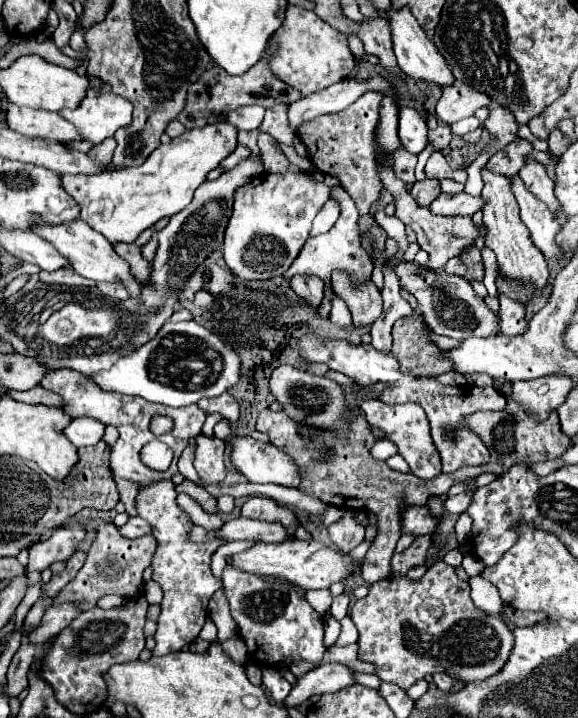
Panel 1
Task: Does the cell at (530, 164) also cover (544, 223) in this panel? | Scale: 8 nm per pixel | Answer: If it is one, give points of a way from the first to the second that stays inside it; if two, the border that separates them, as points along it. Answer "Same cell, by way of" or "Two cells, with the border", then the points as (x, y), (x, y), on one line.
Two cells, with the border (518, 174), (525, 182), (527, 189), (537, 199), (544, 201), (557, 216)

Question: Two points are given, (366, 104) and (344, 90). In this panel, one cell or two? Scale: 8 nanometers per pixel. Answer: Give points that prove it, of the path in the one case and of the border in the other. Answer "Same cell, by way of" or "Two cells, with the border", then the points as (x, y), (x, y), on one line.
Two cells, with the border (297, 133), (300, 126), (307, 121), (346, 110), (349, 105), (352, 105), (367, 91), (381, 92), (384, 96)

